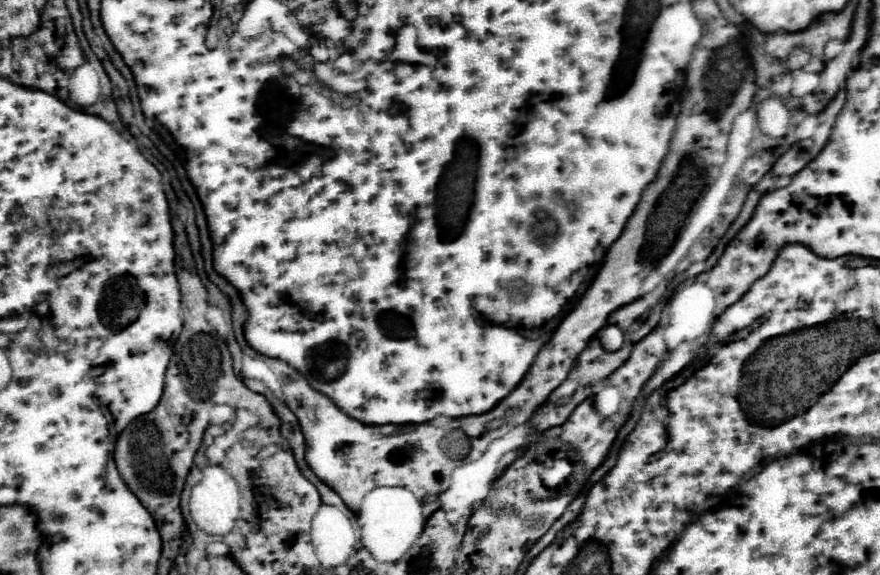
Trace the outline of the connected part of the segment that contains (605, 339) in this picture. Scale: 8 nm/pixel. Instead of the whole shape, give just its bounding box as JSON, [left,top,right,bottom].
[600,325,624,351]

